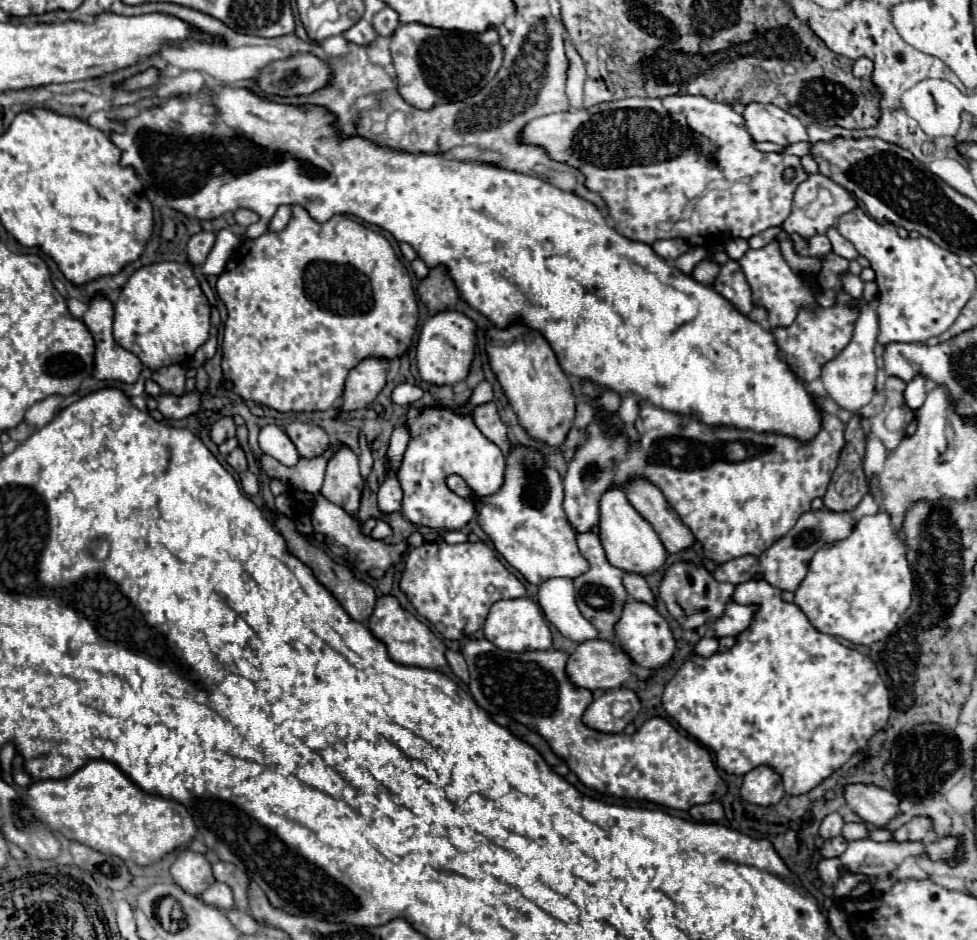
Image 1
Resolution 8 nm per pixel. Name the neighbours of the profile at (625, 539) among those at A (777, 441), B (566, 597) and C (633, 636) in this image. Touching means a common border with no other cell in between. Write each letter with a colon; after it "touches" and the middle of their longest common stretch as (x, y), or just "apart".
A: touches (599, 500)
B: apart
C: apart

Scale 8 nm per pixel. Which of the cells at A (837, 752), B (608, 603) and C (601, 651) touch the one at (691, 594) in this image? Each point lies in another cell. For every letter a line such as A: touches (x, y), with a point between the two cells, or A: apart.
A: touches (732, 591)
B: apart
C: apart

